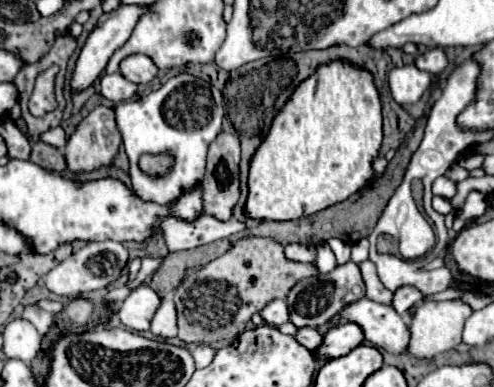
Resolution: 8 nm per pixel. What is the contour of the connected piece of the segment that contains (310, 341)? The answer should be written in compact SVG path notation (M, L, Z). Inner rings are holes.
M301 327L301 329L297 329L295 339L297 339L297 343L301 343L303 347L307 347L311 351L311 349L315 349L315 345L319 345L321 335L311 327Z

